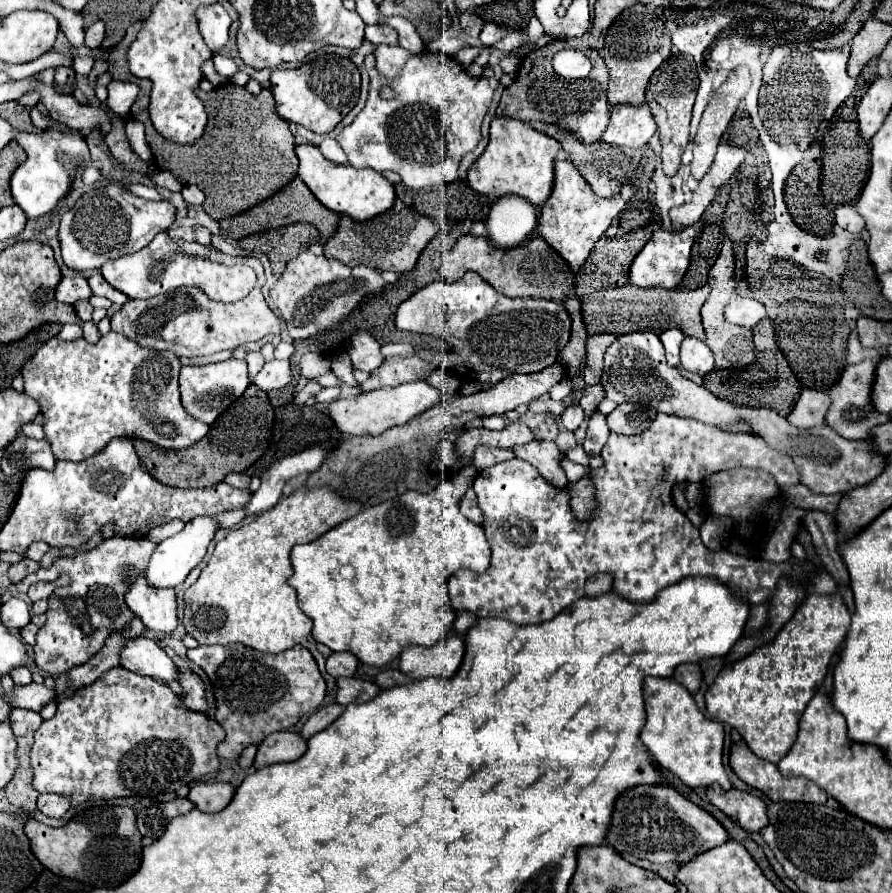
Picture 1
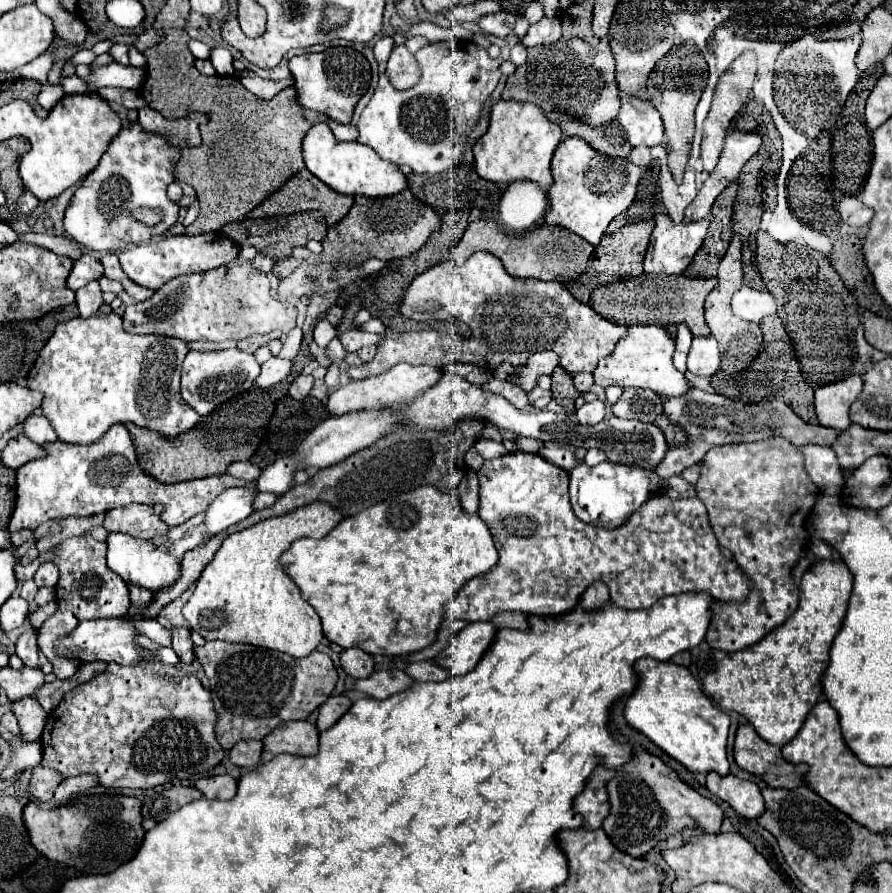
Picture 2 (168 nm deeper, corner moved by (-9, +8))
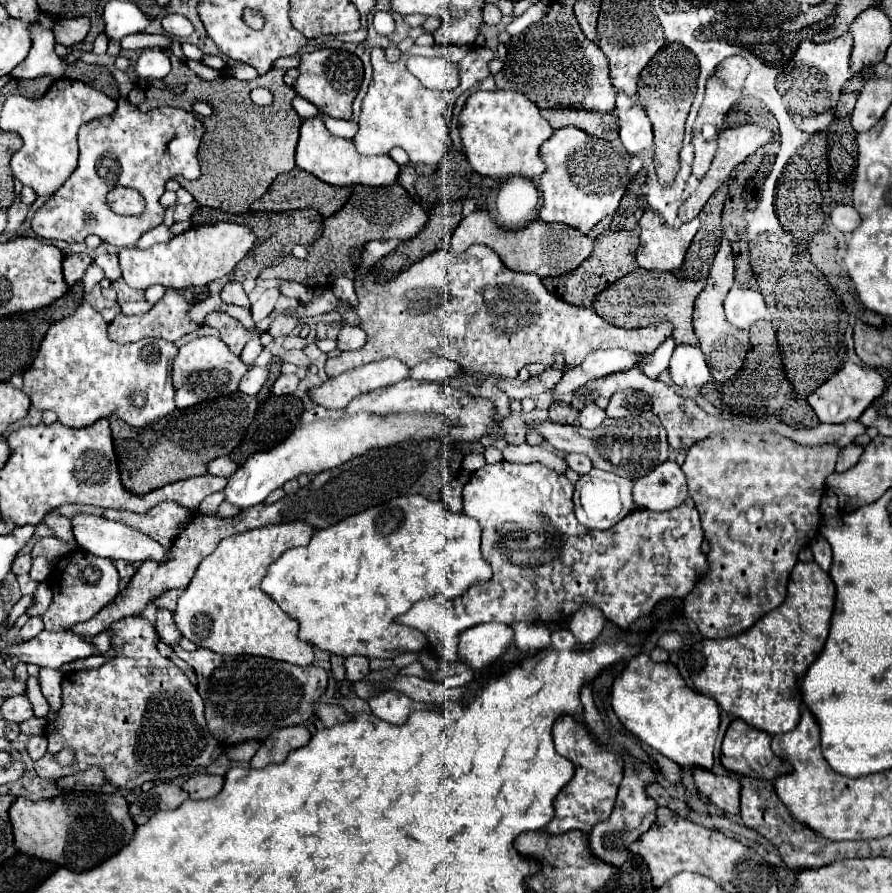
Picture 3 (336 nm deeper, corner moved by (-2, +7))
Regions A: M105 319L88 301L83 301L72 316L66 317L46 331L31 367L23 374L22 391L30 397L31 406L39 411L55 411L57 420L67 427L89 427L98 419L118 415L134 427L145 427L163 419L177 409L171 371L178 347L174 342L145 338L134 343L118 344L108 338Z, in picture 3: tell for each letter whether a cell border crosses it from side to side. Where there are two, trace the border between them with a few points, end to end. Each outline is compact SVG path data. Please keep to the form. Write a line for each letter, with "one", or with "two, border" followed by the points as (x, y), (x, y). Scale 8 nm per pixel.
A: one

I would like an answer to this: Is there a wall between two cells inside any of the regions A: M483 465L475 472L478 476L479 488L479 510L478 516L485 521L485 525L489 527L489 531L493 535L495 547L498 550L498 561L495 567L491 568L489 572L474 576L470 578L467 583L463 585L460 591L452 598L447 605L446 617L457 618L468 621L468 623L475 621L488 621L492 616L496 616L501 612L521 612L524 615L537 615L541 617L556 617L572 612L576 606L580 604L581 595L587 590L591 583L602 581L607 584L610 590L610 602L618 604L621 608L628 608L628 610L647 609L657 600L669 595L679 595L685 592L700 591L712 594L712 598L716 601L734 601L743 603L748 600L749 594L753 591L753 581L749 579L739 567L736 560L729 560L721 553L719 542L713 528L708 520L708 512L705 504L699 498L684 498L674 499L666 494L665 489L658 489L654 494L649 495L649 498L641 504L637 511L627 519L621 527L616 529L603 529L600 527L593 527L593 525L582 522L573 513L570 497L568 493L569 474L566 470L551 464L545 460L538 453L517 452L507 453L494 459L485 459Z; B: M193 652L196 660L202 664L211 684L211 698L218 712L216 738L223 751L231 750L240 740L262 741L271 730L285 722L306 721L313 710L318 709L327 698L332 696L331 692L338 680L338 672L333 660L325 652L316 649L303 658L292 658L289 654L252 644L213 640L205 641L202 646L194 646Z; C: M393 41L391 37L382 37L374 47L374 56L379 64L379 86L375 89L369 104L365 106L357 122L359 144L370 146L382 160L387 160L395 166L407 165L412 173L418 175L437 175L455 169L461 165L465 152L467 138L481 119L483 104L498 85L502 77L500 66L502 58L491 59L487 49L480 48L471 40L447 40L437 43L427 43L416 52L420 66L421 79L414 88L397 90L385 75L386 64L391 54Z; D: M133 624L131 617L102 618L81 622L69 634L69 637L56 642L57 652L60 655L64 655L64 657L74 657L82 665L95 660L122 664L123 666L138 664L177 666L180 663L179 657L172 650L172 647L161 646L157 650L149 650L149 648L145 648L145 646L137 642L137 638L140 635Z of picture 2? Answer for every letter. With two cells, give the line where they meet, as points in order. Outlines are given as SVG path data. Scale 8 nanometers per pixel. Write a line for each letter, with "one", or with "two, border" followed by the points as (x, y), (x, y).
A: one
B: one
C: one
D: one

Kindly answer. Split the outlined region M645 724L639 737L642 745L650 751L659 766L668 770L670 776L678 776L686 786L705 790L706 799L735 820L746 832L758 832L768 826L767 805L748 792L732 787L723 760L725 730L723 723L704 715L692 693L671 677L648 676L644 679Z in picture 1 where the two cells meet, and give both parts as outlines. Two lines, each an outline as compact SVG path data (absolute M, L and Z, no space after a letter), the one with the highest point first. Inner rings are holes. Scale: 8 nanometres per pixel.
M648 676L643 681L642 689L646 718L639 737L658 765L668 770L670 776L676 774L690 788L701 786L699 789L704 789L718 783L724 790L732 789L722 763L723 723L704 715L692 693L671 677Z
M718 783L703 790L710 804L735 820L746 832L758 832L768 826L767 805L758 796L734 787L724 790Z

